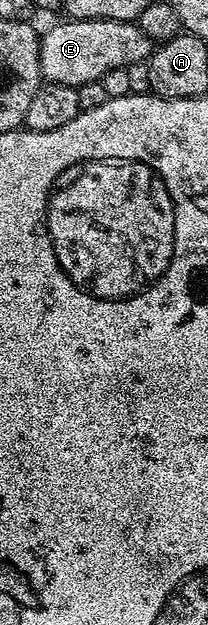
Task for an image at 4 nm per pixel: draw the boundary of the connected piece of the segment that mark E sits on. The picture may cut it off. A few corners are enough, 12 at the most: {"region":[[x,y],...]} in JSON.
{"region":[[63,21],[40,34],[45,83],[78,87],[152,57],[135,21]]}

